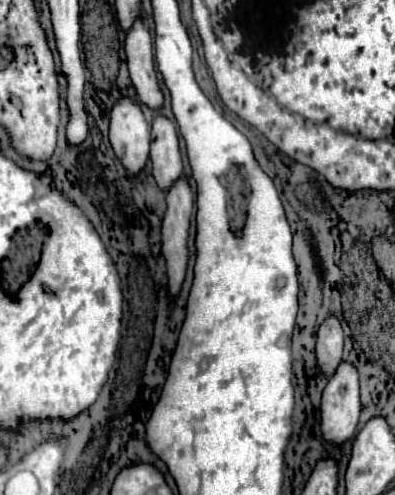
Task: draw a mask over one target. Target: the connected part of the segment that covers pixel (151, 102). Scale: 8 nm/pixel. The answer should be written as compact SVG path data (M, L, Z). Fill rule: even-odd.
M143 17L135 19L133 27L127 31L125 53L127 53L127 65L129 65L131 81L139 93L139 97L151 109L157 109L163 103L163 93L161 93L157 77L155 77L151 35L145 27Z

